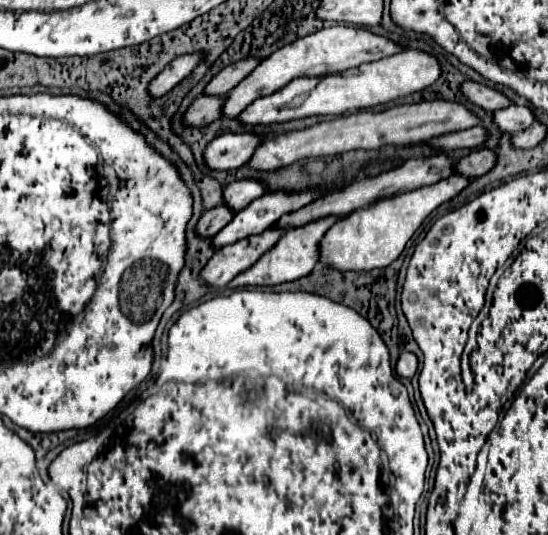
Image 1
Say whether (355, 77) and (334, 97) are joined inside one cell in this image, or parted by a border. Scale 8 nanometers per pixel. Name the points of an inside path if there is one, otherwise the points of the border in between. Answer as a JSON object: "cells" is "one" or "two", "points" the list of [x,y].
{"cells":"one","points":[[345,88]]}

